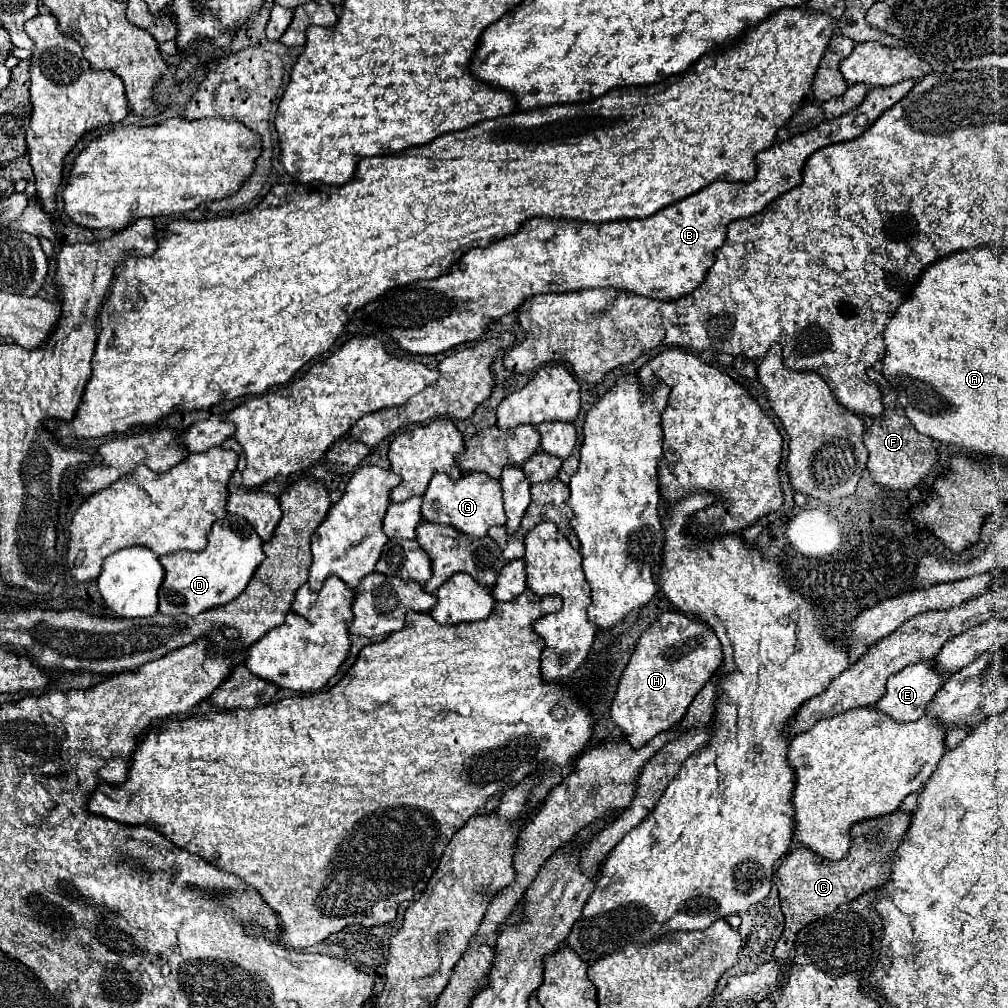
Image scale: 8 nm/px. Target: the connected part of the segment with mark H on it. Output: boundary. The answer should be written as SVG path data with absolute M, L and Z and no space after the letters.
M680 611L662 613L642 633L612 701L612 721L622 729L632 749L640 749L658 733L676 727L720 663L720 641L708 625L692 621Z

